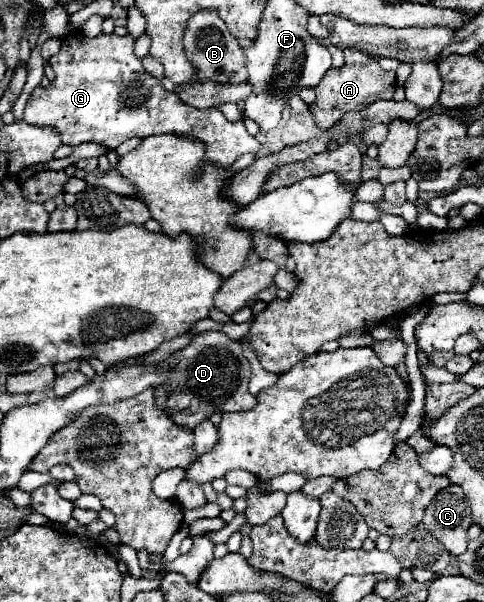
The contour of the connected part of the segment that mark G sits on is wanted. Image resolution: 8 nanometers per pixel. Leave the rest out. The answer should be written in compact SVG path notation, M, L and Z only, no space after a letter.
M71 33L71 35L67 35L67 37L61 41L61 51L59 51L55 57L49 59L49 63L51 63L51 67L53 67L53 71L55 71L55 81L51 81L51 85L49 85L47 89L43 89L43 87L33 89L33 93L31 93L31 97L29 97L27 105L25 105L25 117L23 117L23 119L25 119L27 123L31 123L31 125L43 125L43 127L49 127L49 123L51 123L51 127L57 127L57 129L53 129L53 131L57 131L57 133L61 135L61 141L63 141L65 145L79 145L79 143L85 143L85 141L93 141L93 143L103 145L105 149L117 149L117 145L121 145L121 143L123 143L125 139L129 139L129 137L151 137L151 135L163 135L163 133L175 133L175 135L183 135L183 137L195 137L195 139L203 141L205 147L207 147L205 159L207 159L209 163L217 165L217 167L229 167L235 159L239 159L241 155L245 155L245 153L249 153L249 151L259 153L261 143L259 143L255 137L251 137L251 135L247 133L243 119L239 119L239 121L227 121L225 115L223 115L219 109L195 109L195 107L191 107L191 105L185 105L175 93L167 91L155 77L147 75L147 71L143 69L141 61L139 61L139 59L135 57L135 53L133 53L133 45L135 45L135 41L133 41L129 35L117 37L117 35L103 35L103 33L101 33L101 35L97 35L95 39L89 39L89 37L85 37L83 33Z

